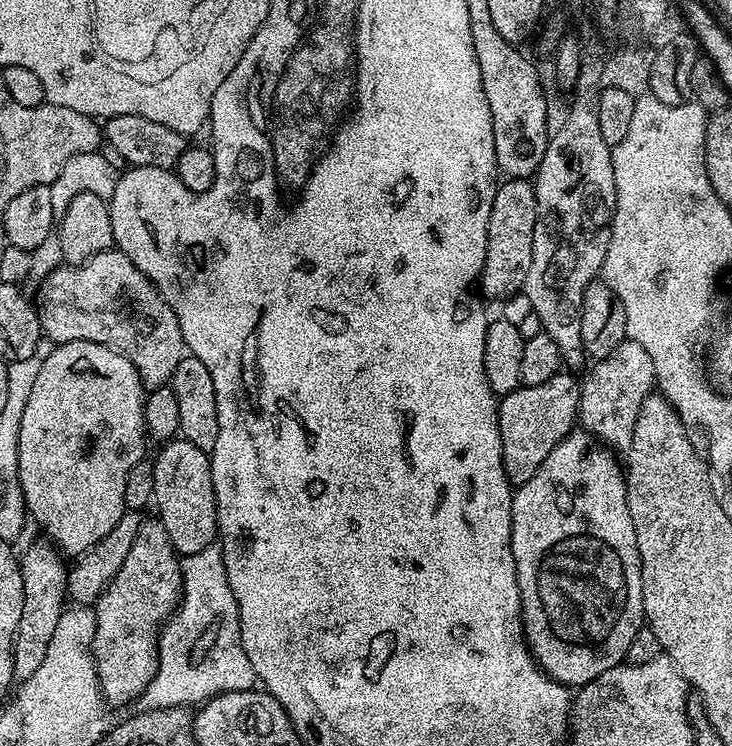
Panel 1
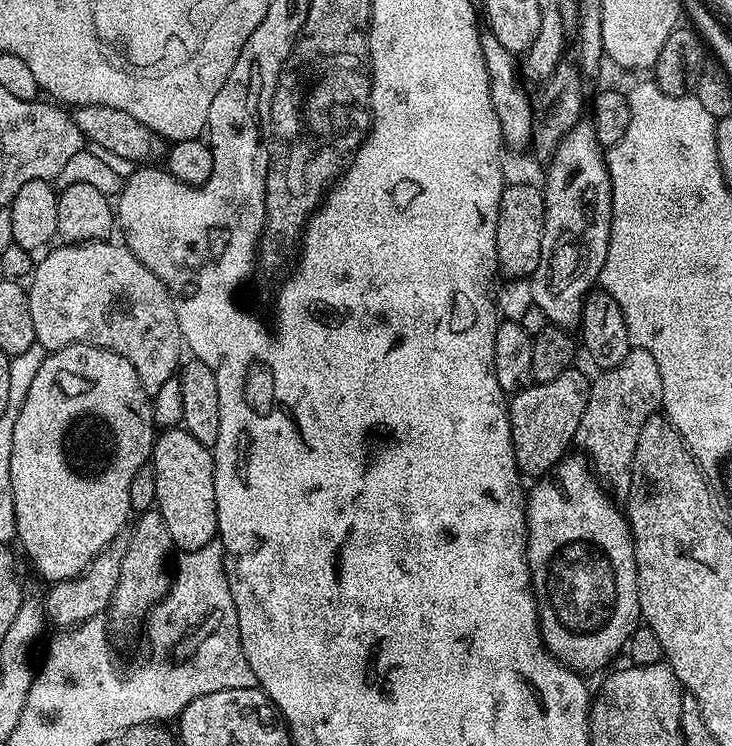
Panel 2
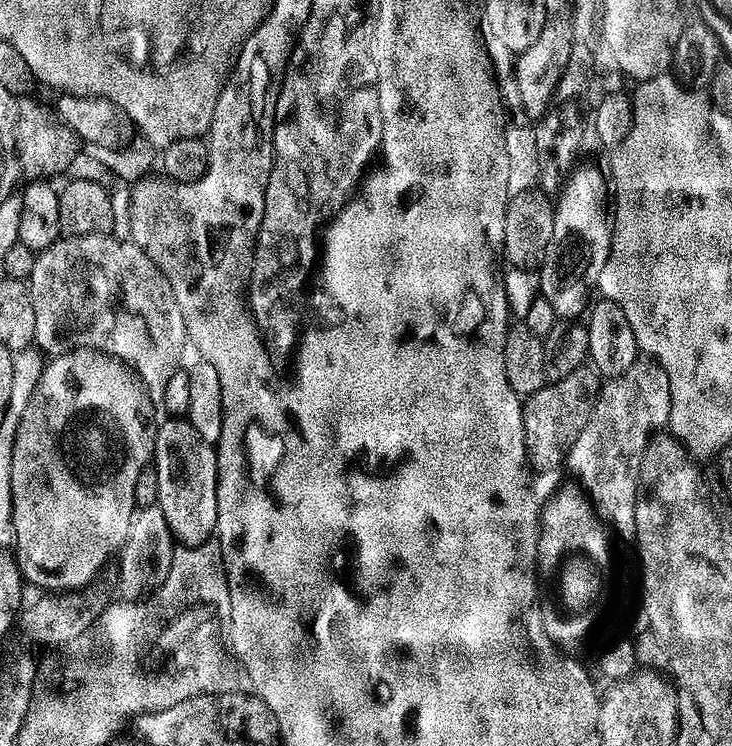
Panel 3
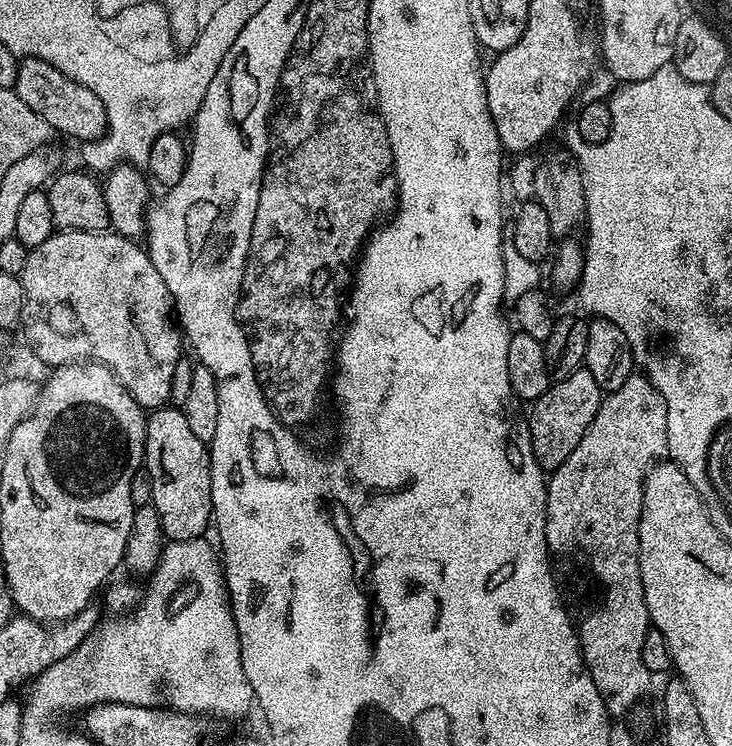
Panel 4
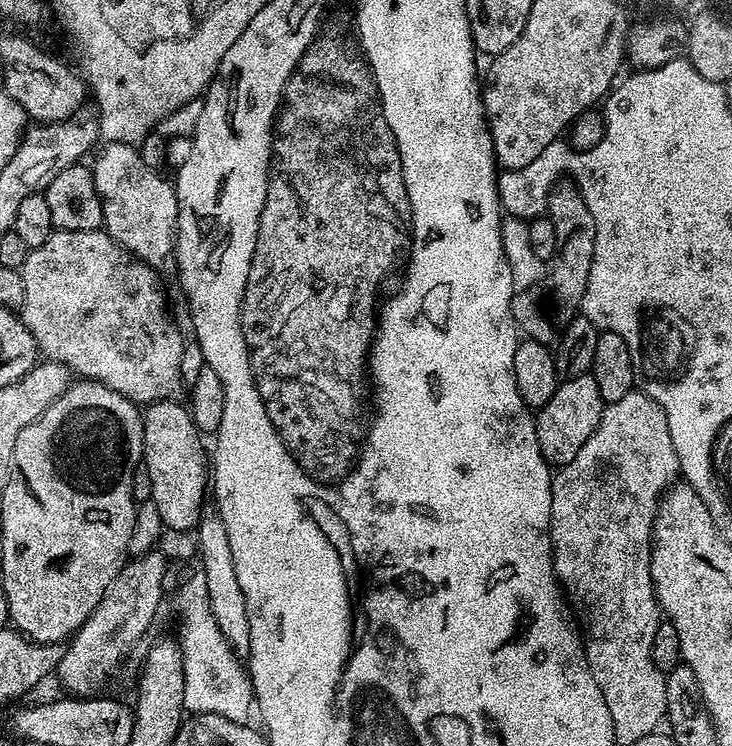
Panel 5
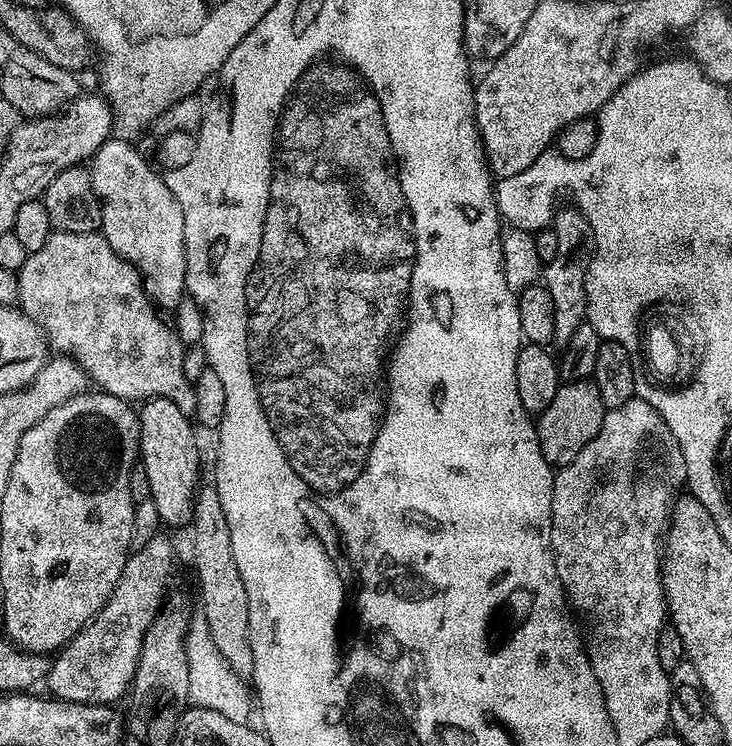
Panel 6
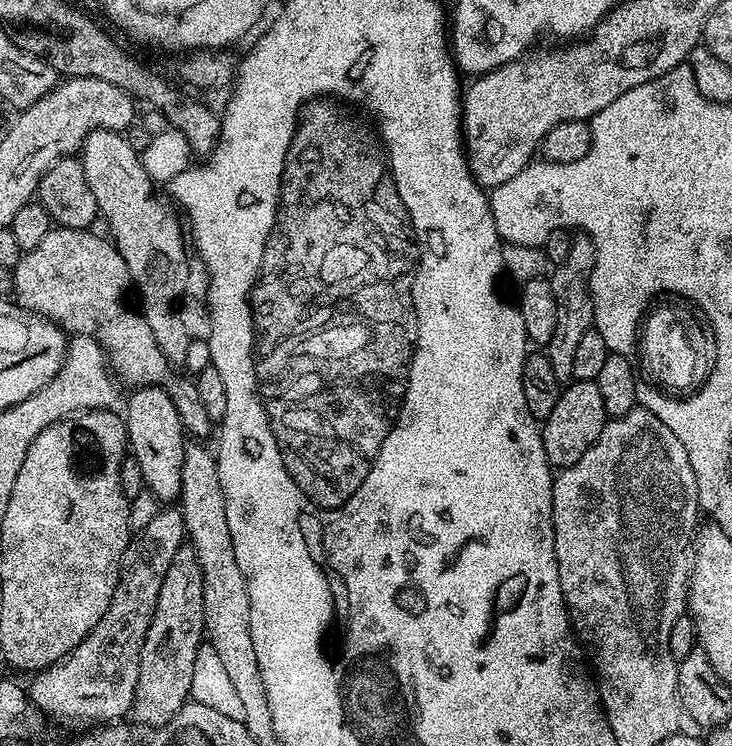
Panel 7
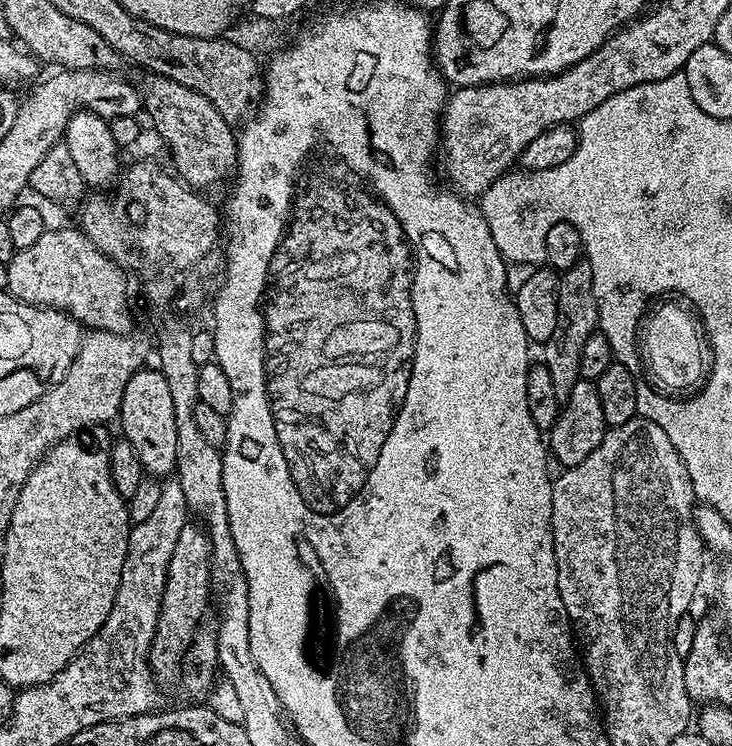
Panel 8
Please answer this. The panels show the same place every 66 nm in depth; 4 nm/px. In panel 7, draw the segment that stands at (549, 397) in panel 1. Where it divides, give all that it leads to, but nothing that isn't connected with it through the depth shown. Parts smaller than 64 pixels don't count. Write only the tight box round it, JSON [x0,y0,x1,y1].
[542,380,609,469]

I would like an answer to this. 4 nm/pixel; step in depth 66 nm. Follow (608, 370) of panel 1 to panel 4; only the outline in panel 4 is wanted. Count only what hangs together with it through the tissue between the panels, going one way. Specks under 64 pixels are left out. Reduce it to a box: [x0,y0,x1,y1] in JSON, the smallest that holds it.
[547,374,667,504]

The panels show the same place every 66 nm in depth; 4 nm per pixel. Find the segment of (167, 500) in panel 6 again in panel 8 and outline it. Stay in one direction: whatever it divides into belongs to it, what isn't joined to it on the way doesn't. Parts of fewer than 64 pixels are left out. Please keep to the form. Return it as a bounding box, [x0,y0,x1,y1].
[118,370,178,478]

